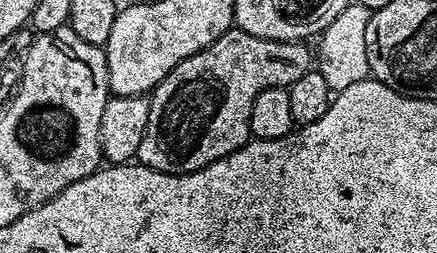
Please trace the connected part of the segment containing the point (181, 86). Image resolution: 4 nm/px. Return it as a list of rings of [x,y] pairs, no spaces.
[[[238,29],[227,30],[222,36],[218,36],[218,40],[214,40],[204,50],[199,50],[194,56],[190,56],[186,60],[182,60],[161,80],[158,85],[153,88],[148,98],[150,104],[150,120],[146,120],[146,132],[142,132],[142,144],[138,144],[138,152],[135,161],[139,165],[146,168],[154,168],[158,172],[166,172],[167,174],[193,174],[195,170],[206,168],[210,164],[214,164],[214,160],[222,160],[222,156],[230,156],[230,152],[234,152],[238,148],[242,148],[250,141],[248,132],[248,121],[250,120],[250,108],[254,108],[254,96],[258,96],[258,92],[262,92],[266,88],[274,88],[275,86],[283,86],[285,88],[291,86],[294,80],[298,80],[298,76],[302,76],[307,70],[313,69],[314,54],[307,50],[304,42],[275,42],[274,40],[262,40],[258,36],[250,36],[250,32],[242,32]]]

